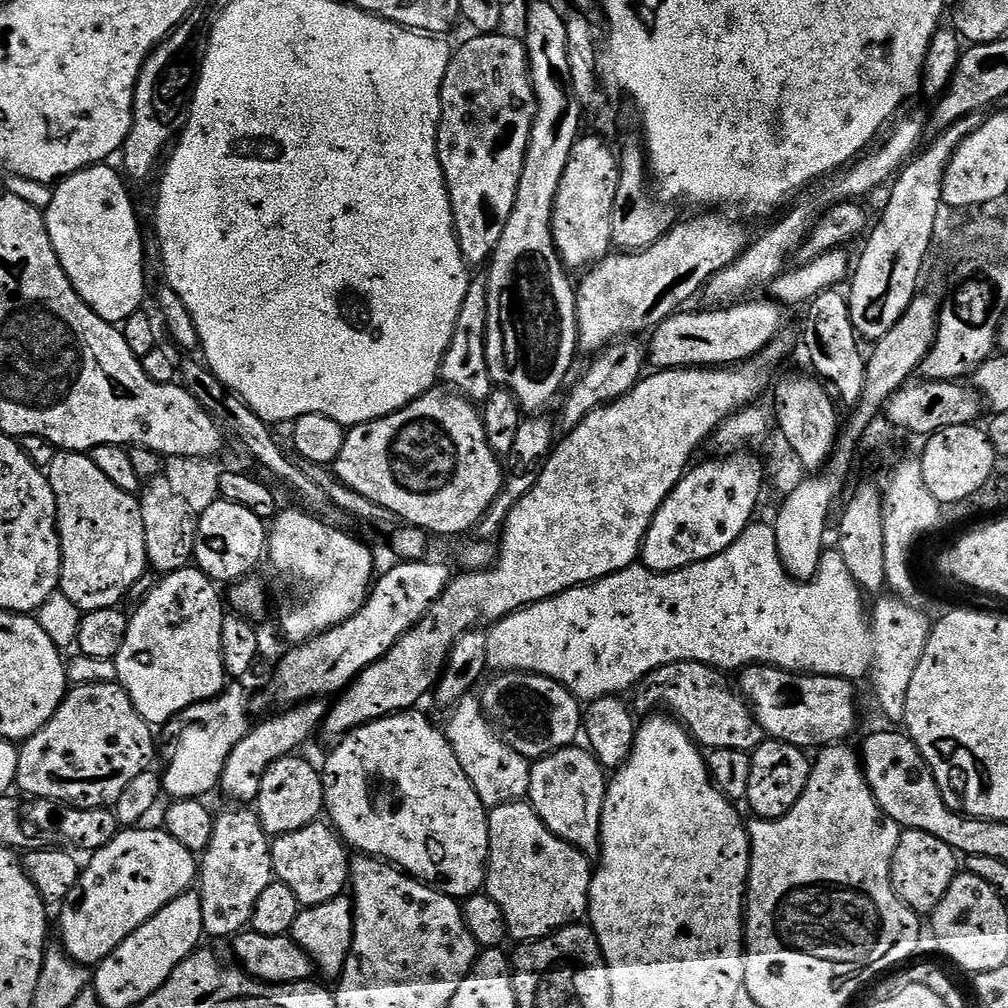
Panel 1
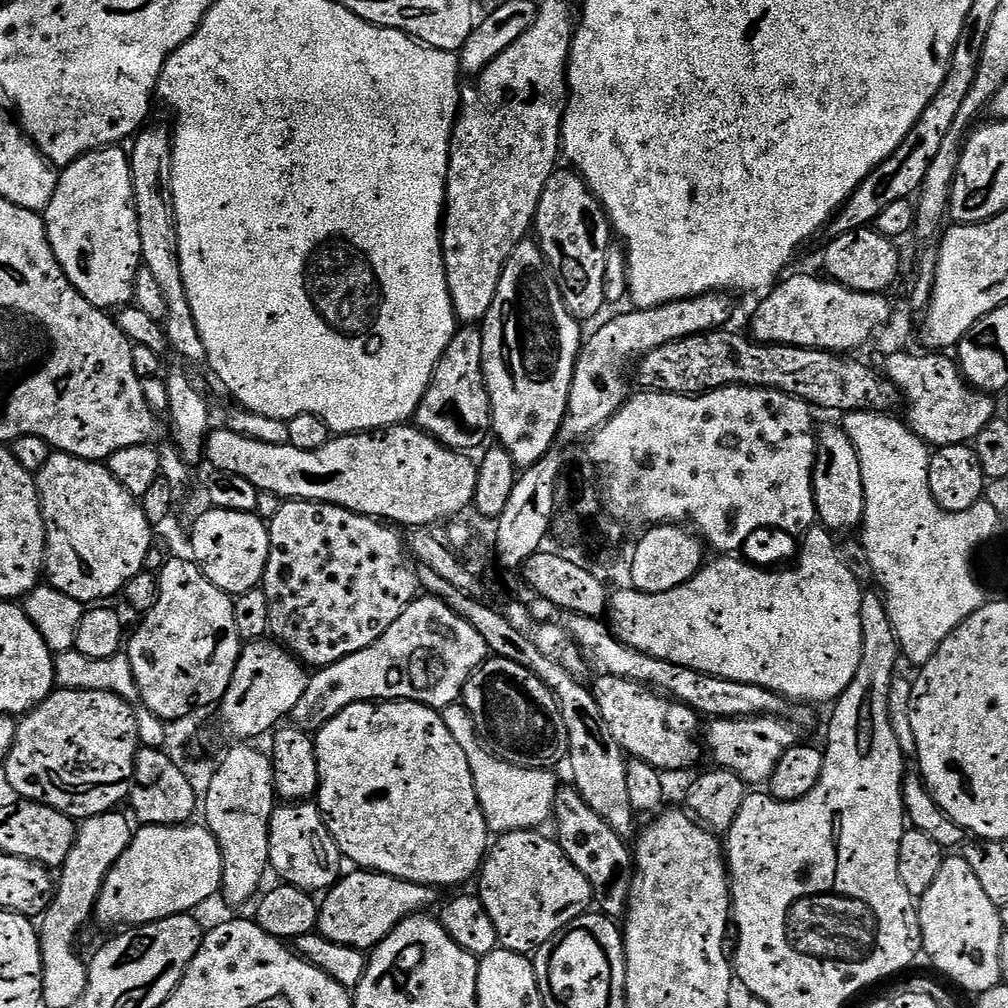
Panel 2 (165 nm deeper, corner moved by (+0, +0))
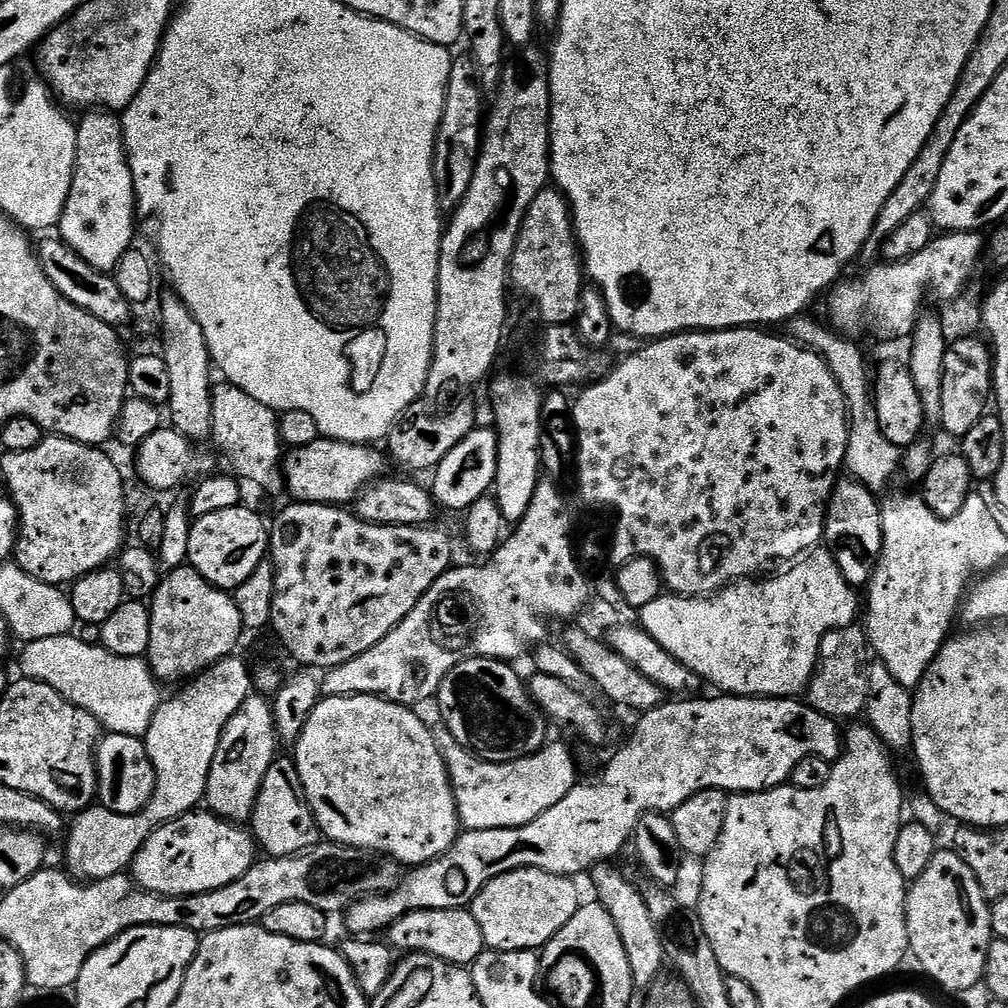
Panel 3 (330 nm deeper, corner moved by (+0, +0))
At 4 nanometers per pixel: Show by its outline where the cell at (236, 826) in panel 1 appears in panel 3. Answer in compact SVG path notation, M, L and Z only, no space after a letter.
M260 694L249 696L234 718L230 718L218 742L204 791L207 811L229 822L251 821L262 778L266 778L266 770L270 770L272 763L278 759L276 744L278 737L271 703Z

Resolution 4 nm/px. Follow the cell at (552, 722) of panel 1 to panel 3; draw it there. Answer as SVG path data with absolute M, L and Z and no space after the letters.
M474 656L463 660L458 666L446 674L442 686L437 690L434 700L440 703L440 716L443 727L454 734L454 738L467 748L473 756L479 760L485 760L487 764L505 764L521 760L539 752L549 743L548 728L550 721L544 715L544 711L532 701L528 692L528 685L515 672L511 663L502 660L489 660L486 656Z

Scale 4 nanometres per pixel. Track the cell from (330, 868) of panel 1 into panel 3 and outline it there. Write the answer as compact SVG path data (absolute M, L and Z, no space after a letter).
M278 758L272 763L270 770L266 770L266 778L262 778L262 786L258 790L258 798L252 811L250 831L257 845L263 851L265 848L268 851L265 853L272 858L298 856L321 843L322 833L306 798L295 759Z

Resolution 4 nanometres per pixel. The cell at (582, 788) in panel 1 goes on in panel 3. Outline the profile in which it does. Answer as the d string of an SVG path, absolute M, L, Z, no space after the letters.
M605 862L592 869L590 879L596 887L598 903L608 911L610 918L614 918L614 924L618 926L618 932L622 934L622 944L626 946L626 958L630 962L632 971L632 983L637 989L648 988L660 976L660 971L666 964L666 949L664 936L660 928L650 918L650 910L646 907L644 893L639 887L635 888L618 869L612 868L611 863Z

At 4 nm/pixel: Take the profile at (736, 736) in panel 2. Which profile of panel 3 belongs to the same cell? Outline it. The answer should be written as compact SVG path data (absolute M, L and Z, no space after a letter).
M716 694L713 700L696 700L700 698L676 698L671 702L659 704L657 708L650 709L649 712L643 713L639 717L640 720L636 724L636 729L632 732L632 737L629 738L628 744L624 744L612 756L612 761L604 768L604 773L601 774L600 780L596 780L593 784L584 784L577 782L570 790L570 794L566 794L566 798L562 798L562 802L558 802L554 806L550 806L550 810L546 810L546 814L538 814L538 818L534 818L534 822L530 822L526 826L518 826L517 828L499 828L498 830L474 830L473 832L464 830L456 837L456 840L450 846L450 850L446 850L446 854L442 854L436 860L431 860L425 864L413 867L412 872L401 879L400 884L393 892L383 892L381 896L368 896L364 900L360 900L357 904L351 904L346 909L346 917L348 916L349 933L355 934L360 938L368 938L373 934L383 933L394 922L398 922L398 918L402 918L407 912L417 912L418 910L454 910L455 908L468 908L474 902L474 898L487 884L494 878L498 878L502 874L510 874L519 868L537 868L538 870L546 870L550 874L558 874L559 876L579 877L579 872L584 874L591 873L592 869L597 868L605 862L615 861L615 856L623 850L624 847L629 847L630 841L633 839L638 822L647 812L663 812L670 814L678 806L682 806L682 802L686 802L690 798L694 798L694 794L698 794L702 790L722 790L729 794L739 794L742 792L765 792L768 788L779 788L787 785L792 779L792 771L798 767L802 761L811 756L817 756L823 760L834 762L840 757L842 751L842 728L837 721L831 720L829 716L822 715L818 710L814 710L806 702L801 702L796 698L757 698L754 696L730 696L727 694Z

